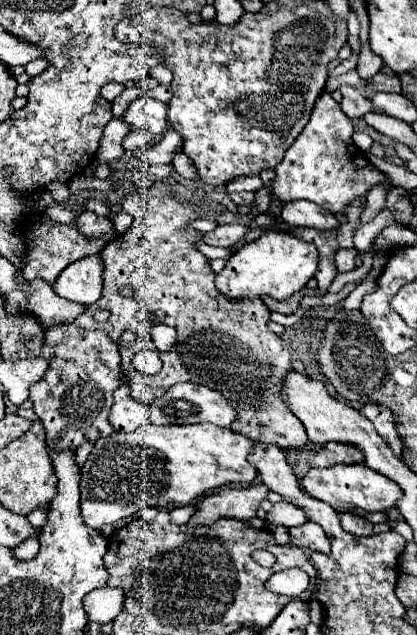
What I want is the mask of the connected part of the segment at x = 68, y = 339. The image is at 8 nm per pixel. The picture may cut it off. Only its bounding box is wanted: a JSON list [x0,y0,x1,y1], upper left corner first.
[30,323,122,449]

